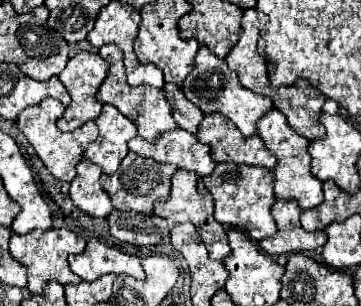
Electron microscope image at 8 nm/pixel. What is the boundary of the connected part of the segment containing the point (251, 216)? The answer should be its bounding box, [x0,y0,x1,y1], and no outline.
[198,163,276,241]

